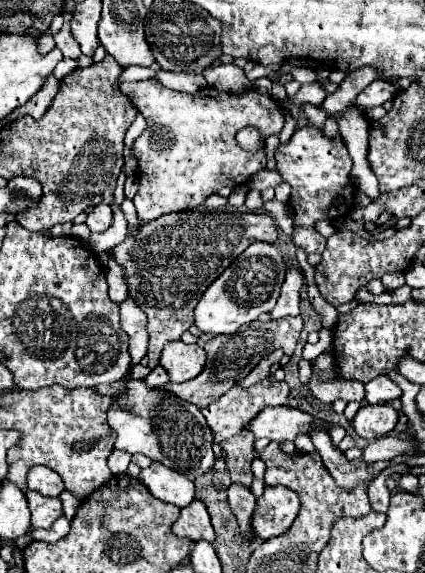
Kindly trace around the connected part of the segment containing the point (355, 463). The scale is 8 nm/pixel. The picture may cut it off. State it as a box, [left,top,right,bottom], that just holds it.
[310,430,409,490]

